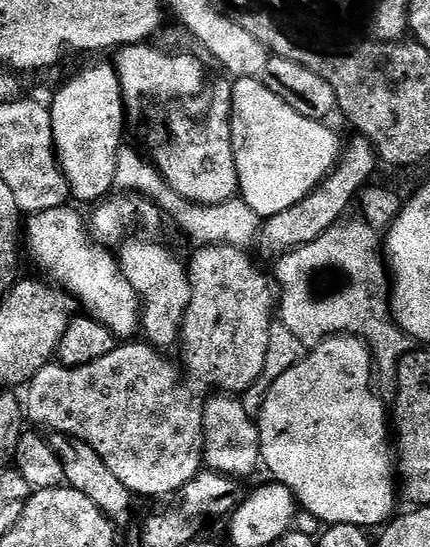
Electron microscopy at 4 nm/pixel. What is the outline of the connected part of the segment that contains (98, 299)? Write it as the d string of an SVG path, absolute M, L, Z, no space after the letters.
M70 205L58 206L30 215L25 222L26 249L27 246L31 249L32 260L48 274L46 277L74 301L76 298L90 317L96 318L115 333L116 339L134 339L141 330L141 307L137 292L119 271L116 255L109 254L106 245L95 241L89 233L84 215L82 218L71 209Z

